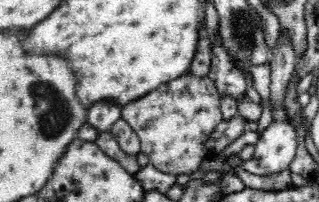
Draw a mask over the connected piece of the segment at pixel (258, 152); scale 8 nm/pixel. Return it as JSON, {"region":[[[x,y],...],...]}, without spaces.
{"region":[[[289,120],[273,121],[254,144],[253,158],[241,162],[237,155],[230,159],[232,165],[243,167],[247,172],[257,176],[273,176],[283,170],[295,158],[297,150],[297,132]]]}

